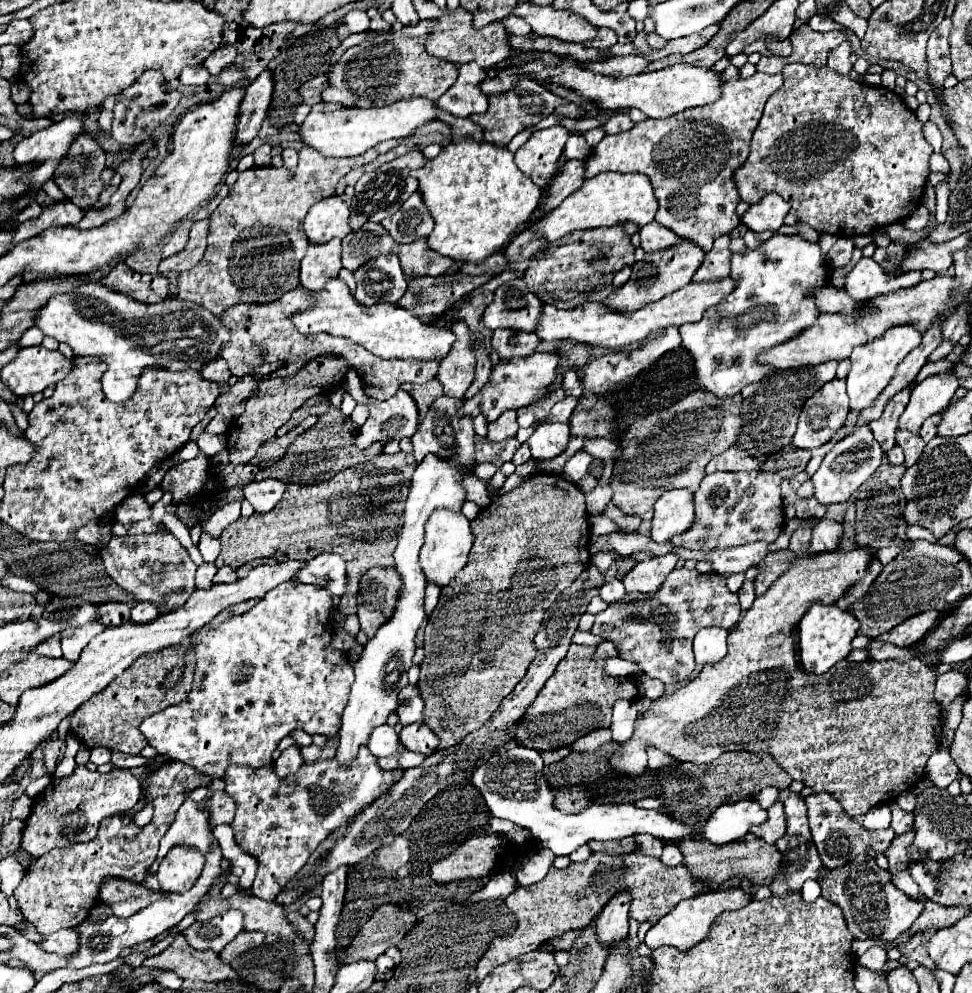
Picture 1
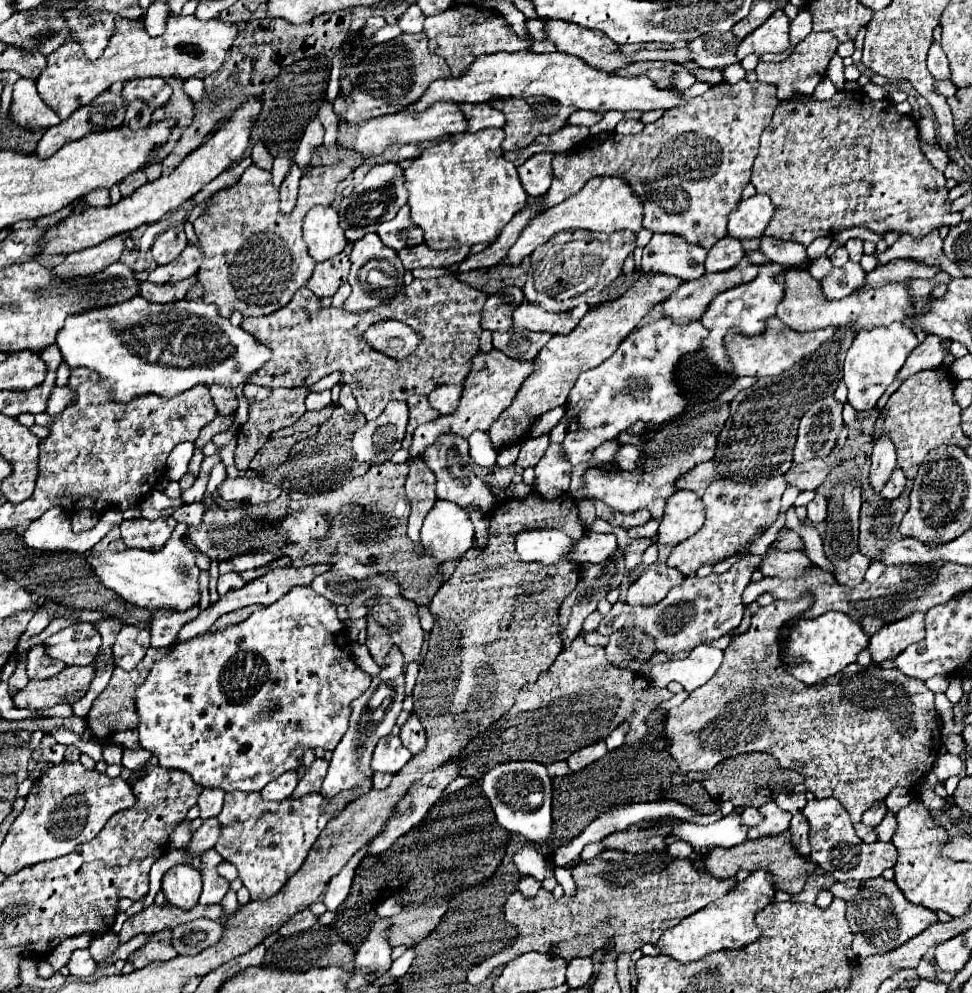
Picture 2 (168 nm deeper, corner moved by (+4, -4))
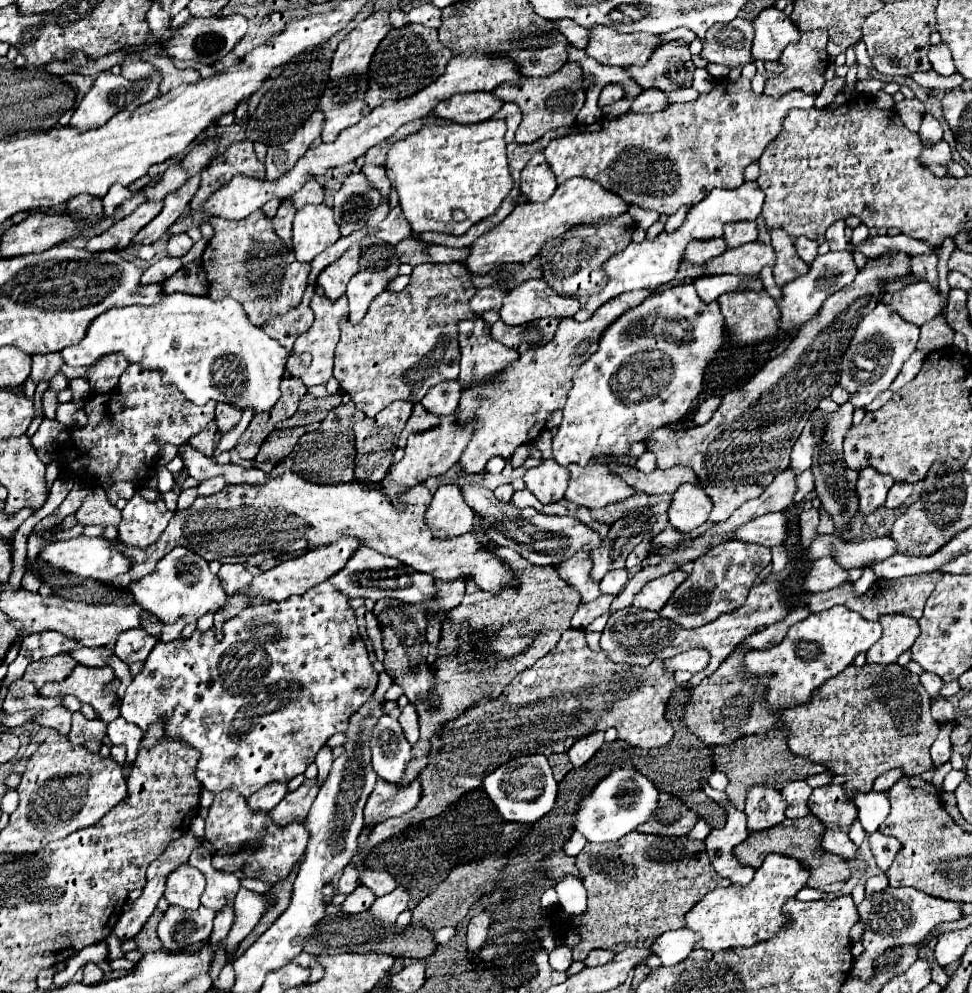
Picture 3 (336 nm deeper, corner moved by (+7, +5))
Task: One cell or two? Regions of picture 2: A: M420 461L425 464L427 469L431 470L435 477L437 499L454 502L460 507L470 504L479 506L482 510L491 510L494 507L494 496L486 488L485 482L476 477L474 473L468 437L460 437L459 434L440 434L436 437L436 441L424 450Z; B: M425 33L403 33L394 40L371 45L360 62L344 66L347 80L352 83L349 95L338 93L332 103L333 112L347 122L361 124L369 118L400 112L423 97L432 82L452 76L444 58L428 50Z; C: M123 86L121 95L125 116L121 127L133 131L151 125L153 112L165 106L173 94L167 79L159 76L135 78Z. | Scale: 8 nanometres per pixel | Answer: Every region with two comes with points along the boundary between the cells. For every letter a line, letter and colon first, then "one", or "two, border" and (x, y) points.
A: one
B: one
C: one

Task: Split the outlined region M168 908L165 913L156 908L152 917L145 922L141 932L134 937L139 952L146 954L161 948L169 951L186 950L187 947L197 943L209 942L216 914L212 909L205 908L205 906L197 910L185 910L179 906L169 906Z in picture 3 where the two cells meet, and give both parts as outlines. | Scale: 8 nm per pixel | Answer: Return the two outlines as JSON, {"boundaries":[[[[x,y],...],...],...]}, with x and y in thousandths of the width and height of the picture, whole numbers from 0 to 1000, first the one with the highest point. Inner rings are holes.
{"boundaries":[[[[174,912],[162,933],[162,943],[168,955],[174,958],[191,957],[207,949],[215,949],[219,938],[221,918],[205,914],[190,916],[184,912]]],[[[160,914],[156,919],[156,923],[153,923],[152,927],[149,928],[145,939],[138,944],[143,959],[150,961],[168,955],[168,951],[166,951],[166,948],[162,943],[162,933],[164,927],[166,927],[168,920],[168,917]]]]}

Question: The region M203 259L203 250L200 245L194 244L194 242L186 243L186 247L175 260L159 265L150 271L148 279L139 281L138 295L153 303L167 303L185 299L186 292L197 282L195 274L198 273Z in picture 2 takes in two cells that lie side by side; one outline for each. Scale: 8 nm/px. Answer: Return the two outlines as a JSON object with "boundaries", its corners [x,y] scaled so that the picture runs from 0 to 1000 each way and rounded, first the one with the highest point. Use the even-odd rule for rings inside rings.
{"boundaries":[[[[193,244],[180,262],[173,266],[164,267],[154,273],[151,282],[159,286],[192,282],[204,275],[209,261],[208,249],[200,244]]],[[[202,278],[182,284],[159,286],[151,281],[143,283],[142,297],[157,305],[172,305],[190,301],[191,294],[203,284]]]]}

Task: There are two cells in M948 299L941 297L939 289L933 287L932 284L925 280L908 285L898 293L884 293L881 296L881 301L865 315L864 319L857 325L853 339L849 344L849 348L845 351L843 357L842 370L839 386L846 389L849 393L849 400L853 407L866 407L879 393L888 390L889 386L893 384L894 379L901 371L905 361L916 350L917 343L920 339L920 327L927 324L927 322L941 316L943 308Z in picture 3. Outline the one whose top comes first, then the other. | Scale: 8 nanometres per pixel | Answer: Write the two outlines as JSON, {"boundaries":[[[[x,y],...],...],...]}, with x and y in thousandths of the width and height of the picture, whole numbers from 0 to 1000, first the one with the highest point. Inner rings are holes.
{"boundaries":[[[[952,282],[934,287],[924,295],[909,295],[906,303],[919,310],[930,323],[945,330],[968,318],[975,301],[968,299],[966,291]]],[[[903,304],[898,313],[890,317],[882,327],[878,341],[867,360],[863,389],[873,396],[878,410],[891,410],[904,396],[914,393],[927,374],[931,364],[942,352],[947,330],[930,323],[918,309]]]]}

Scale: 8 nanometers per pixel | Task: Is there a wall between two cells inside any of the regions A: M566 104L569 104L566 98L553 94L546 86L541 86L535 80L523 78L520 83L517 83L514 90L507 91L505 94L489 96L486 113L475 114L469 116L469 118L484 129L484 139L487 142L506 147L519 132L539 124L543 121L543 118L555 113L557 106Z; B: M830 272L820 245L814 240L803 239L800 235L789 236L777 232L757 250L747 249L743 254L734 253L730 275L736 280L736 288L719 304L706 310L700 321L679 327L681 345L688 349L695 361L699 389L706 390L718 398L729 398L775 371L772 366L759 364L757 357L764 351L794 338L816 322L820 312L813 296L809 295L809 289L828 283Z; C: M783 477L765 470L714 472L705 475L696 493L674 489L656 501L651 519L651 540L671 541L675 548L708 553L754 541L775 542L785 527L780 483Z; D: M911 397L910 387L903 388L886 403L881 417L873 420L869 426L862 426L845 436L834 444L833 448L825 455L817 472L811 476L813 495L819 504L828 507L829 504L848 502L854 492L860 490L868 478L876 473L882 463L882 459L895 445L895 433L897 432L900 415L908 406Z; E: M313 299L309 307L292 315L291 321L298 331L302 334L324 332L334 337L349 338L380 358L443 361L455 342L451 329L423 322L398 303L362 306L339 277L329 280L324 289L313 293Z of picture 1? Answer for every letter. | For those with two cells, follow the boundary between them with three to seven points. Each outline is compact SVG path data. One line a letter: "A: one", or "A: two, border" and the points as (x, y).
A: one
B: one
C: two, border (693, 493), (693, 524), (682, 533), (676, 535), (671, 541)
D: two, border (869, 426), (873, 437), (884, 455)
E: one

